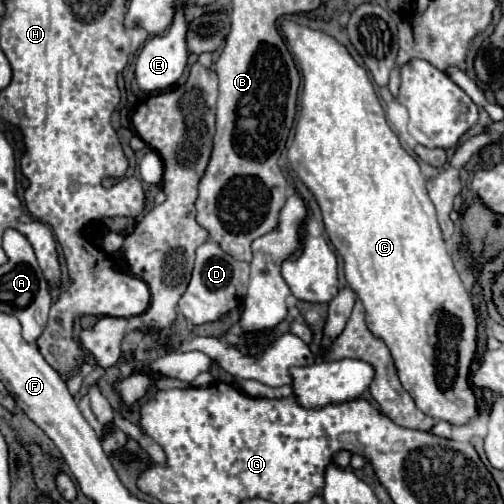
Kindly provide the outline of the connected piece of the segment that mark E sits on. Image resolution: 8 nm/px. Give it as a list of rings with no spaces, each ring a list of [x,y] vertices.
[[[178,4],[170,28],[164,34],[148,38],[144,48],[140,50],[140,54],[136,58],[136,70],[134,70],[140,90],[144,90],[144,92],[166,90],[172,84],[176,84],[178,78],[182,76],[182,72],[186,68],[186,60],[188,60],[188,48],[186,48],[186,30],[188,30],[188,26],[186,26],[184,14],[186,14],[184,6]]]

